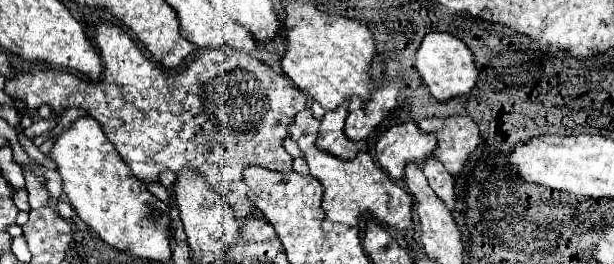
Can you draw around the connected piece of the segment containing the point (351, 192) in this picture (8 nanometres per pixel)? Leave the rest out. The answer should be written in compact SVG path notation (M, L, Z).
M304 109L294 117L288 131L290 137L298 143L298 147L304 151L304 159L308 161L310 175L316 177L324 185L324 201L322 207L328 213L328 219L334 223L346 223L350 227L358 227L360 221L366 219L366 215L372 215L372 219L378 219L380 223L392 227L392 229L412 229L412 195L404 191L398 183L374 163L374 159L360 151L354 161L338 161L332 155L326 155L324 151L318 151L314 147L316 135L318 135L320 121L312 117L310 109Z

